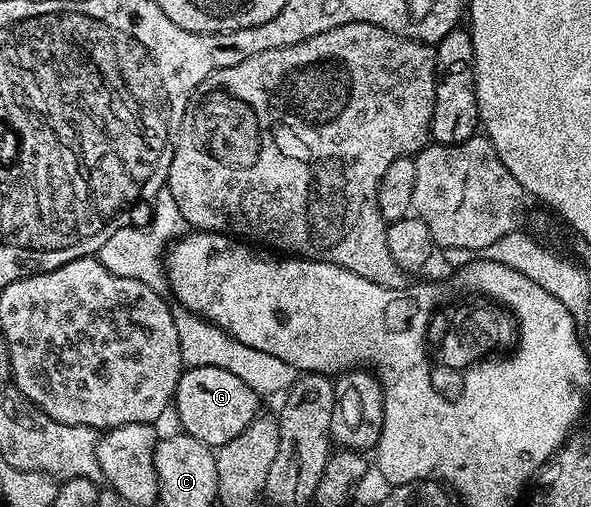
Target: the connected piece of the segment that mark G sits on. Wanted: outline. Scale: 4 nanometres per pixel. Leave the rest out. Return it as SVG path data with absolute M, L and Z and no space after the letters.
M203 365L182 370L171 407L174 412L177 410L177 419L181 422L180 430L184 434L195 437L206 443L208 447L216 449L227 445L231 437L239 437L239 433L243 433L243 429L251 425L251 421L259 414L257 402L259 402L257 392L243 385L243 381L235 377L235 373L227 373L227 369L215 369L215 365Z

